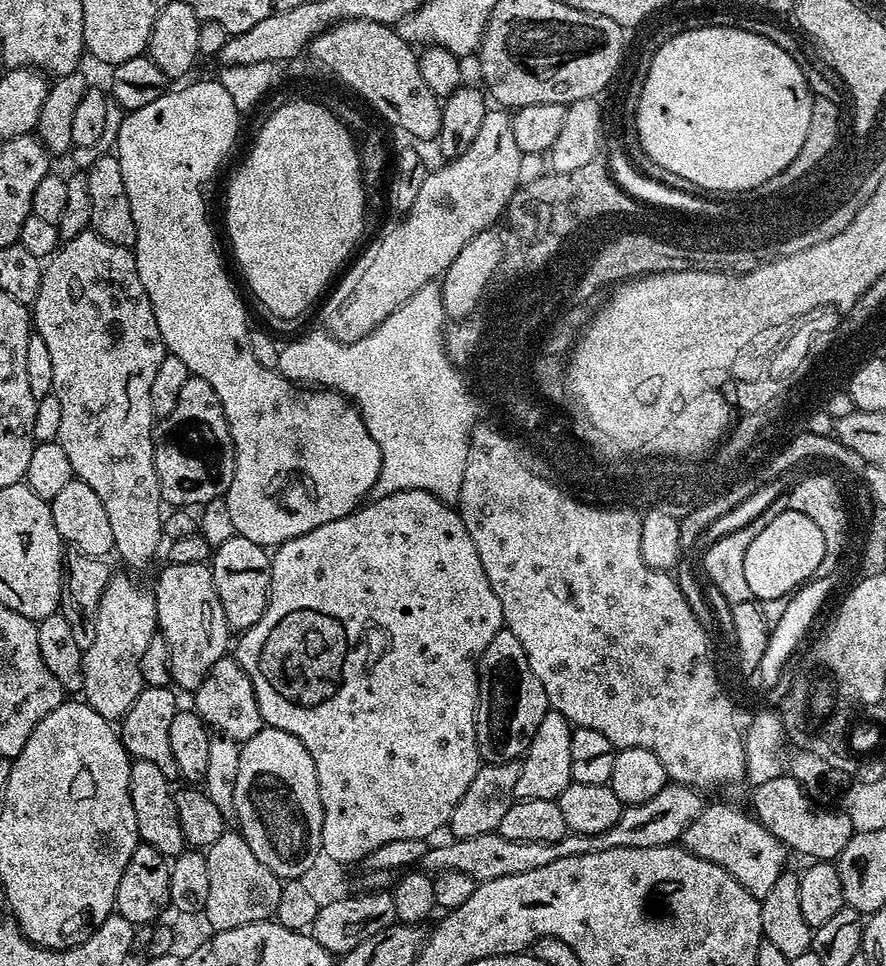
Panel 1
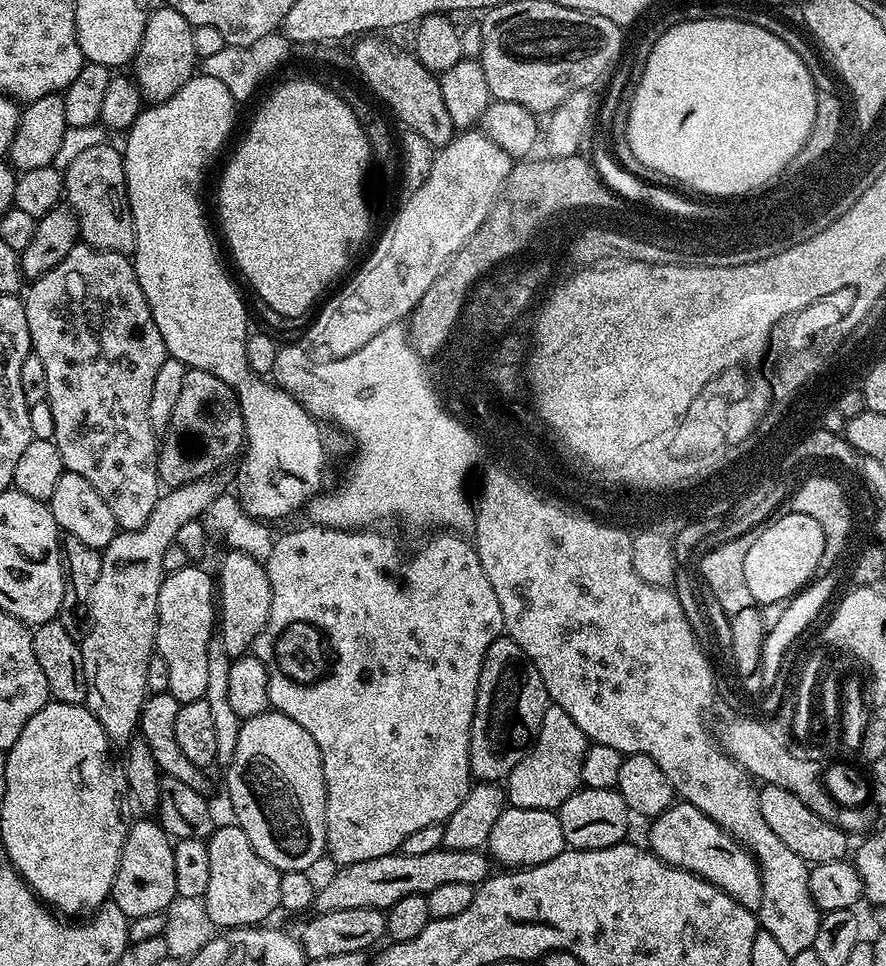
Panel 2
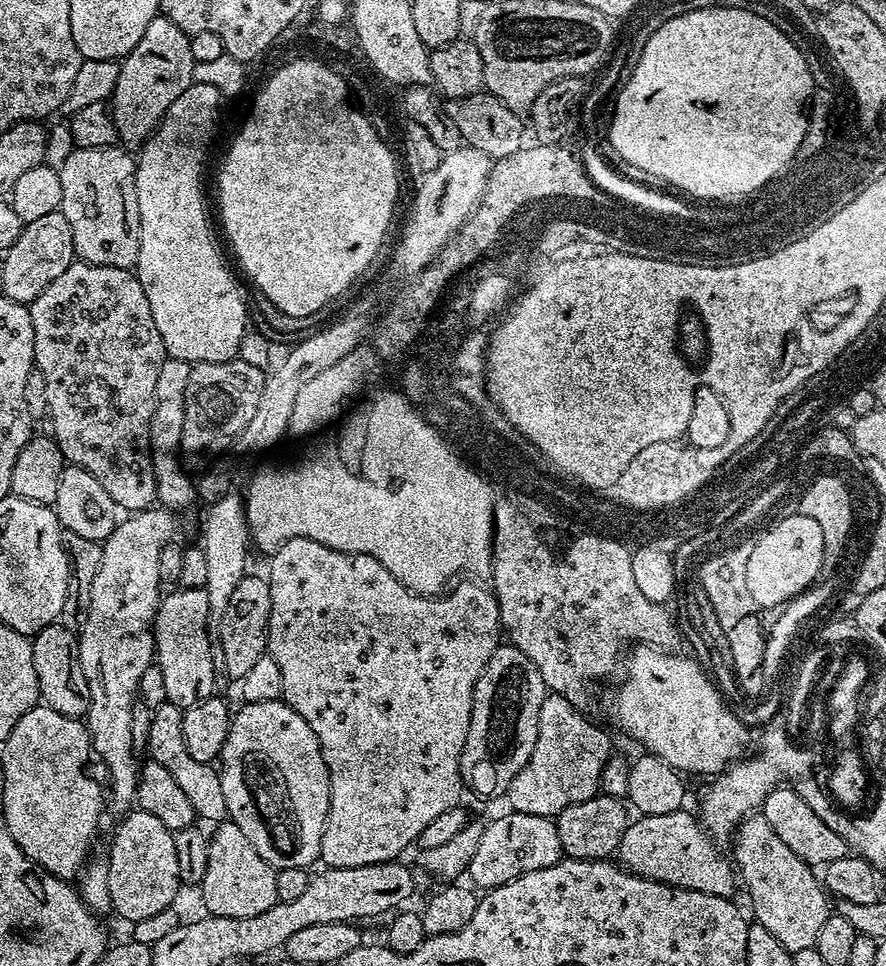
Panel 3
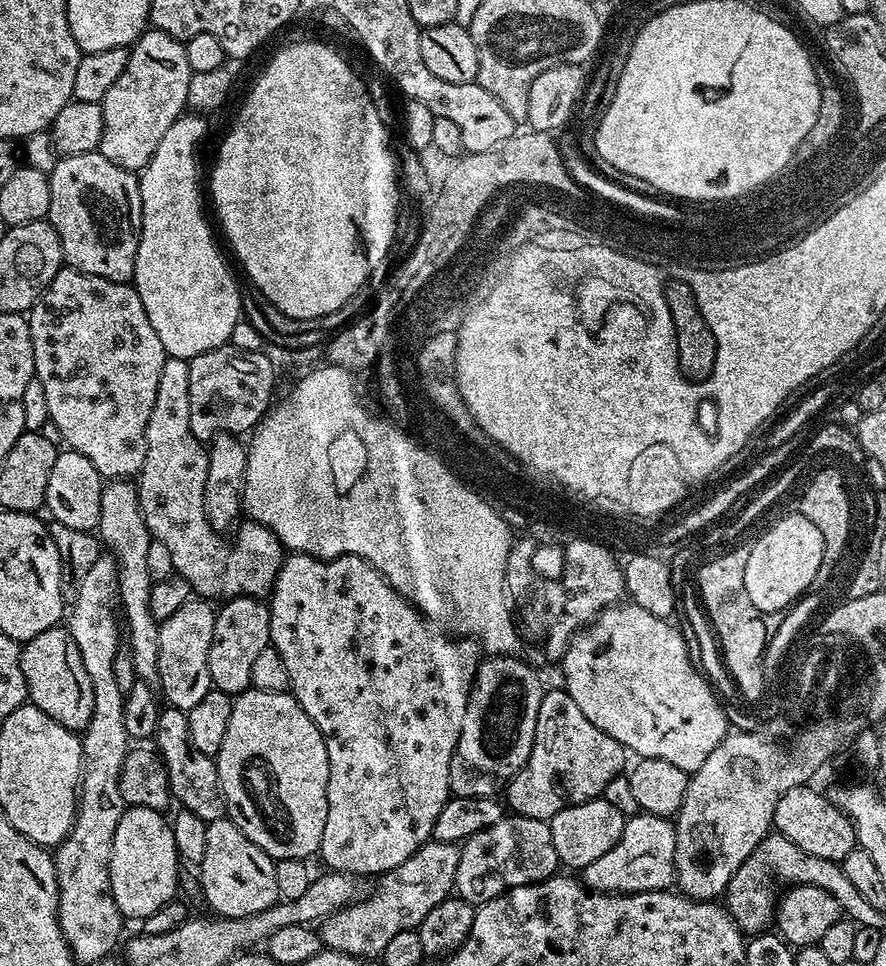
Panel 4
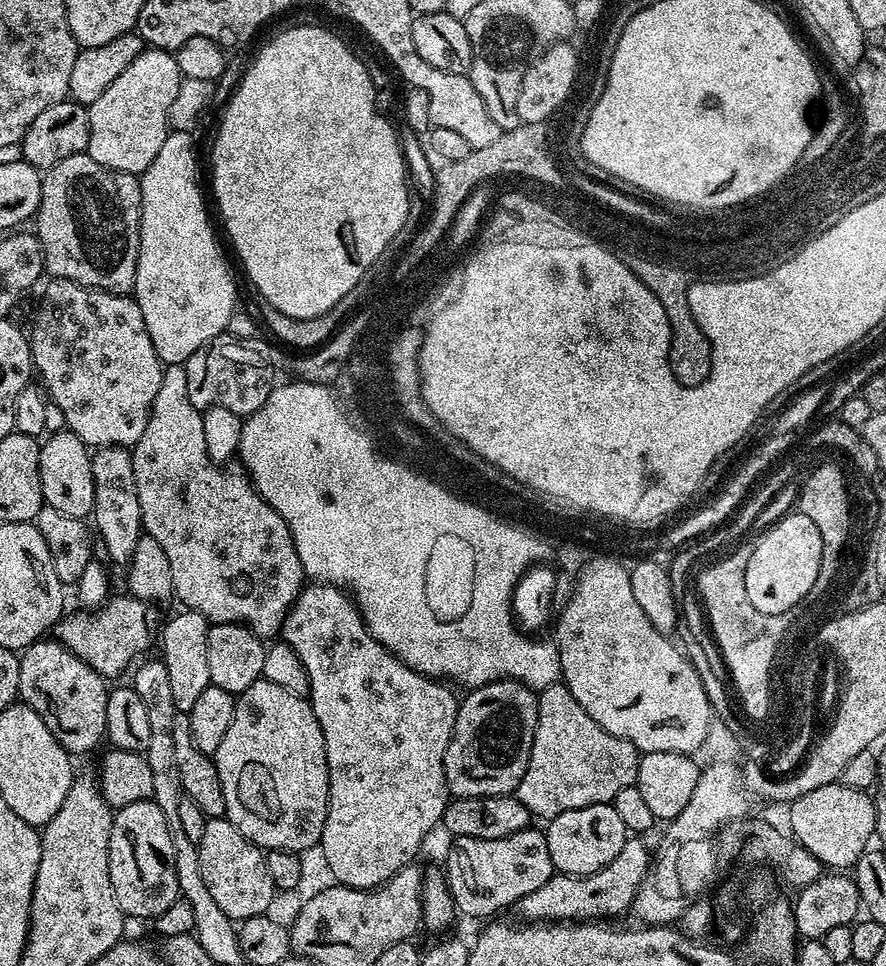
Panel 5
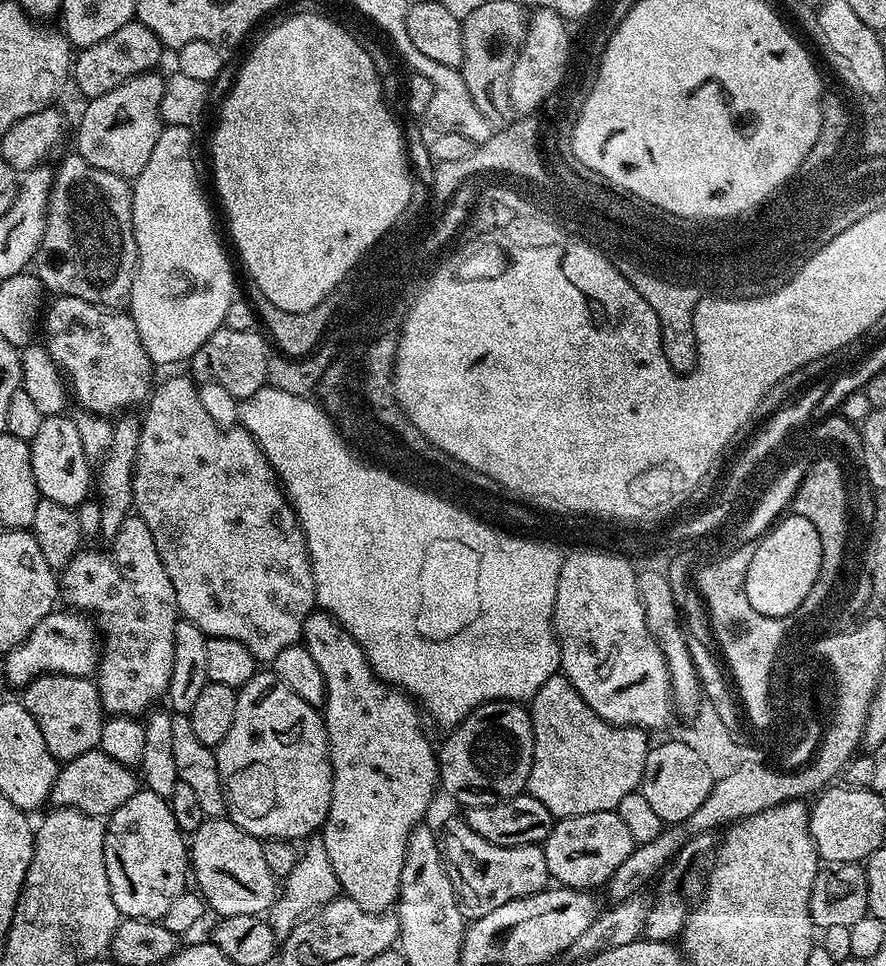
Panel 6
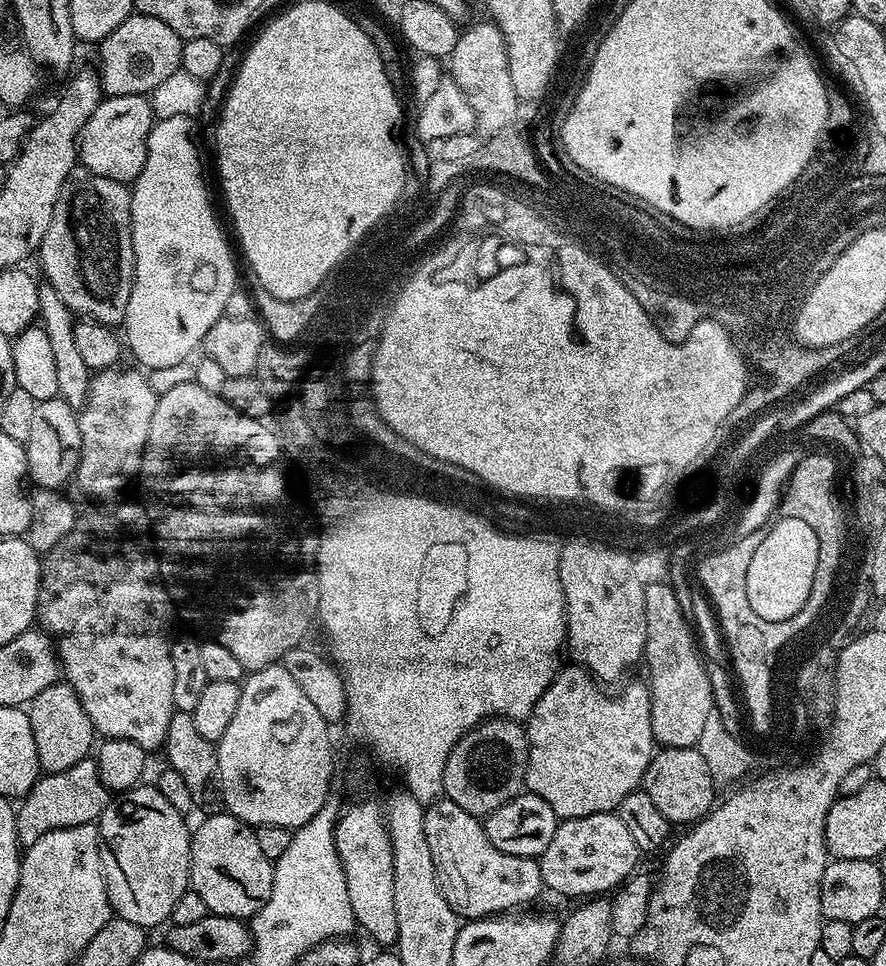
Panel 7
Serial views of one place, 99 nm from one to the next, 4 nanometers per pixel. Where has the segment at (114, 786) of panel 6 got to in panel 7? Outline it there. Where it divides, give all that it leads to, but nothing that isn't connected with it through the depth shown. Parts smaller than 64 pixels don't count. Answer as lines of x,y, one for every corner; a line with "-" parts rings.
89,758
70,766
70,770
41,775
27,796
19,801
16,833
21,845
38,842
44,834
79,824
96,824
110,799
108,787
98,774
95,759

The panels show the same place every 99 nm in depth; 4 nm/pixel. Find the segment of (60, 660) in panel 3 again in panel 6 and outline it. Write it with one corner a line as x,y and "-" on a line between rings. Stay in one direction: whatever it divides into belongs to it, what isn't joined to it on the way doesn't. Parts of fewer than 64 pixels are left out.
47,672
24,685
22,695
25,710
38,722
38,730
46,738
46,750
50,750
57,762
78,758
99,745
106,713
100,701
100,689
89,677

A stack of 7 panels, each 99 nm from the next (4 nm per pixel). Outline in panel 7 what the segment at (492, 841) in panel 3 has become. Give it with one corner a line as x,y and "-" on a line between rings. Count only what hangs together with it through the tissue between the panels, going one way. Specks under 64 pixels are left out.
447,798
431,801
424,809
426,843
430,846
430,858
434,858
434,870
446,902
456,911
457,917
465,921
482,920
497,914
508,914
520,910
523,904
536,900
545,891
539,859
530,856
502,854
486,838
483,823
471,816
458,802

